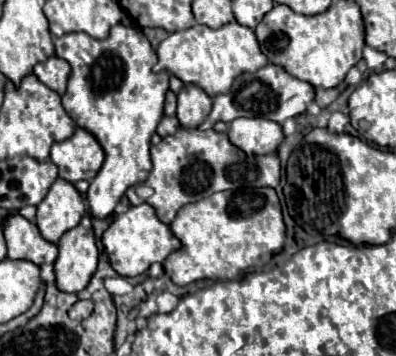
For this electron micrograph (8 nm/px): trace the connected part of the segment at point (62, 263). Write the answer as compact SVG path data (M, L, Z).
M78 225L62 235L58 241L58 257L54 261L56 287L64 293L78 293L90 283L96 263L98 249L94 231L88 225Z

